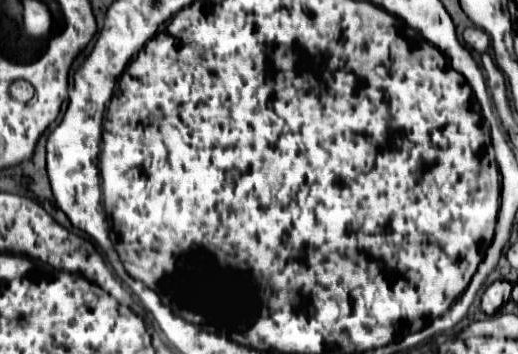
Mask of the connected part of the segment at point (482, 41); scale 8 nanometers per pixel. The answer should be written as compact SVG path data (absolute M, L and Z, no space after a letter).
M466 28L464 34L462 34L462 38L464 38L464 42L466 42L470 48L474 48L474 50L480 52L480 54L484 54L484 52L488 50L488 46L490 46L490 38L488 38L486 32L480 30L480 28Z

